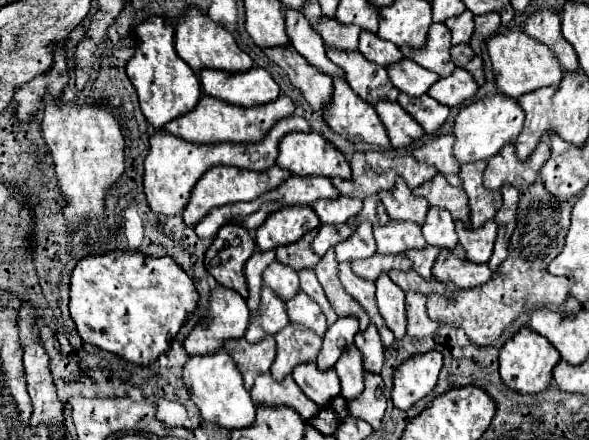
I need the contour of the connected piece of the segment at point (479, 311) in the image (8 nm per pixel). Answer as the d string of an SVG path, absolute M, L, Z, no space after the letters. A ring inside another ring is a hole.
M538 178L536 184L530 184L530 188L520 194L516 228L510 236L508 258L494 272L492 280L468 290L456 288L452 298L430 294L428 316L442 324L464 328L474 344L488 346L512 320L516 320L524 312L524 308L530 310L540 306L564 304L572 288L572 276L552 276L546 268L564 248L564 238L570 228L570 212L572 204L568 200L558 202Z

